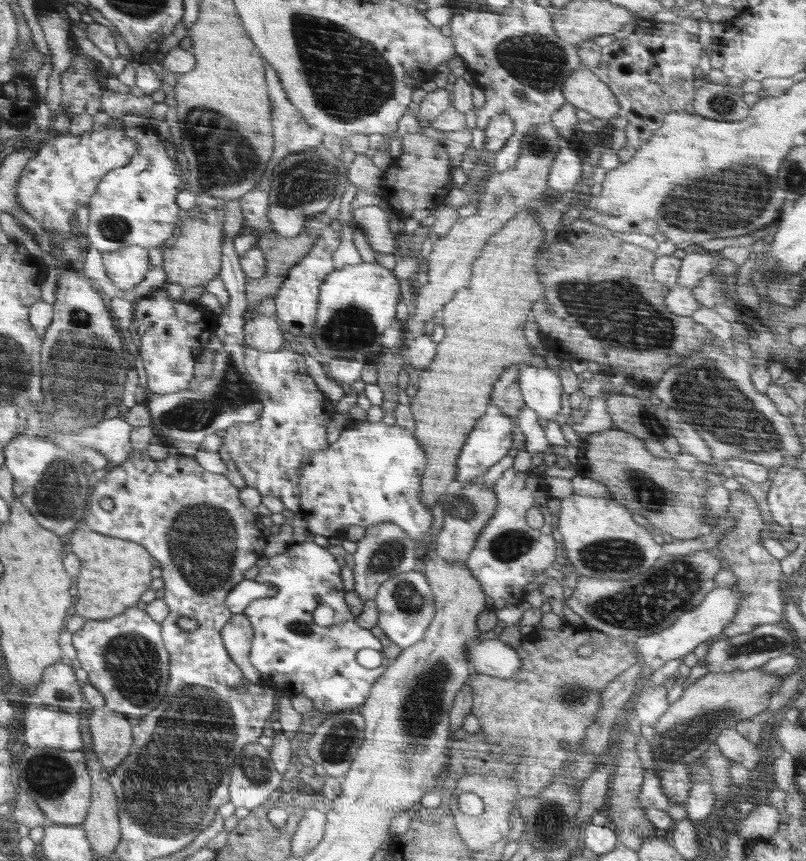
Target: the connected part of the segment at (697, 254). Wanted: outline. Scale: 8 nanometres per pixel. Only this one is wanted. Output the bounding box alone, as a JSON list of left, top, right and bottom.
[677,248,717,288]

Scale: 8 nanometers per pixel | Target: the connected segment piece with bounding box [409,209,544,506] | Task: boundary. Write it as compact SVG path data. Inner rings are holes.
M530 210L521 211L512 221L502 227L482 249L481 256L473 265L473 278L468 288L458 291L450 306L446 304L444 310L444 330L446 336L438 344L438 354L434 356L432 364L420 373L418 394L410 402L412 412L416 417L416 430L413 434L418 438L420 446L425 450L426 470L422 474L422 502L425 505L434 505L445 494L452 492L457 477L458 457L465 442L469 438L472 428L475 428L478 418L485 416L489 409L492 386L498 382L504 368L522 363L533 367L542 366L542 358L530 352L528 340L524 338L524 322L528 320L530 308L534 302L544 298L544 288L538 280L536 264L539 250L544 242L544 228L538 217Z

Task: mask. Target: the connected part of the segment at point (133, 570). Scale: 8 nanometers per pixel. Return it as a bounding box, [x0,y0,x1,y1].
[72,529,156,620]

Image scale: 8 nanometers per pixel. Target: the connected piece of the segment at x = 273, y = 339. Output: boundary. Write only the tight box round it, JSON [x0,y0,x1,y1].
[244,314,284,352]

